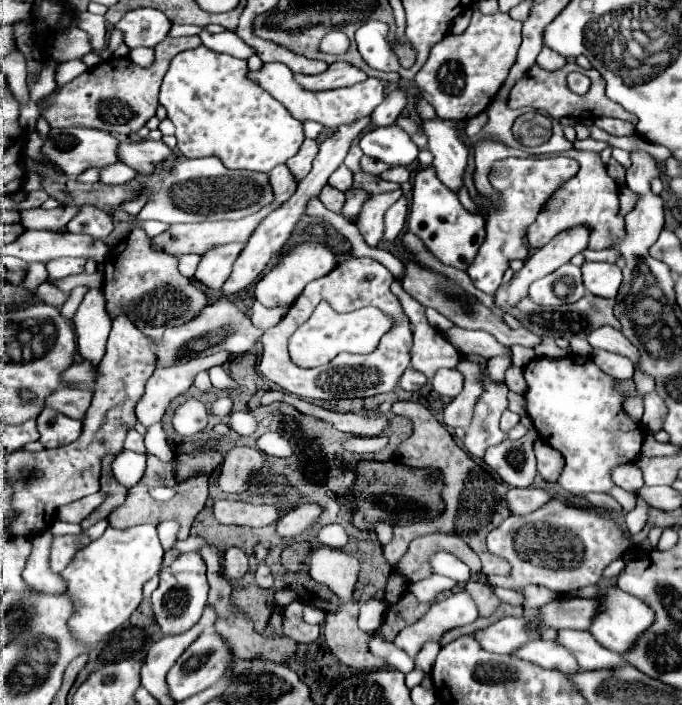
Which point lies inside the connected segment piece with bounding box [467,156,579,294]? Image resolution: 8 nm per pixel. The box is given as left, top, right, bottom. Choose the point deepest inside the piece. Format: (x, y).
(525, 183)

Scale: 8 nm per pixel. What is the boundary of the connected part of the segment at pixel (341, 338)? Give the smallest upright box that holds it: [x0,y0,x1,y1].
[289,306,393,368]

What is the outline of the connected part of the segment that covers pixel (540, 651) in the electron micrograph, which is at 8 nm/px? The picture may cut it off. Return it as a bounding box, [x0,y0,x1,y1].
[515,640,581,674]

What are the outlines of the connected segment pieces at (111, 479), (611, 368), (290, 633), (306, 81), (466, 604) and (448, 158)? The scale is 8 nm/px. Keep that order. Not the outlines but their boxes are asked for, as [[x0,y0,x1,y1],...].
[[81,456,125,530],[593,348,633,378],[283,602,319,642],[295,60,369,90],[394,590,479,658],[423,120,467,194]]

